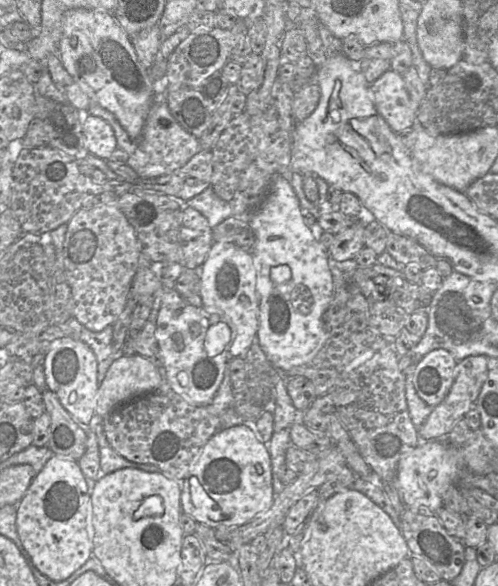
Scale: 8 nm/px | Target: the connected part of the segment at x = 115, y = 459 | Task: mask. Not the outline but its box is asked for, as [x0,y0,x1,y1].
[90,413,159,475]

